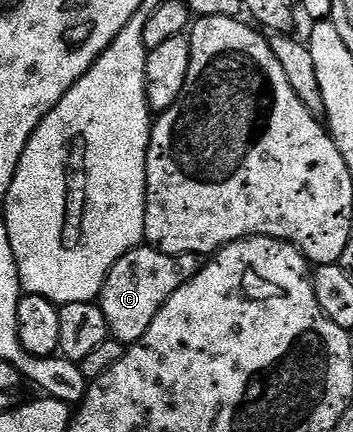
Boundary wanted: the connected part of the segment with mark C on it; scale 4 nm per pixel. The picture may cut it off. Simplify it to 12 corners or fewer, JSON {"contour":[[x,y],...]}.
{"contour":[[133,248],[99,297],[110,337],[143,338],[202,257]]}

